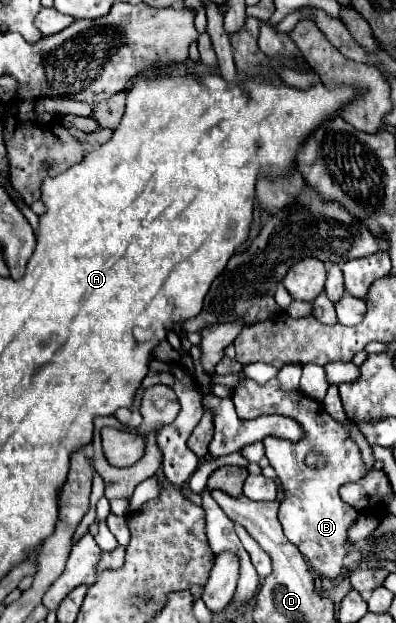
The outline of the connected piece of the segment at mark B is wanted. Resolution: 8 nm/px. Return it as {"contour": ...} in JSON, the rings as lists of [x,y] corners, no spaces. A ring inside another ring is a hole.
{"contour":[[[245,379],[231,397],[235,401],[240,419],[254,419],[262,414],[276,413],[295,419],[303,427],[305,439],[297,443],[275,437],[263,439],[265,455],[285,489],[285,499],[281,501],[279,509],[279,521],[283,525],[285,537],[303,553],[303,557],[307,557],[309,565],[319,577],[339,577],[343,571],[343,559],[351,547],[347,531],[359,519],[359,511],[341,501],[339,487],[349,481],[359,481],[367,473],[367,467],[363,465],[359,455],[359,447],[349,439],[345,427],[325,413],[319,401],[313,401],[299,391],[281,391],[277,379],[271,379],[265,385],[257,385],[255,381]],[[307,453],[319,453],[325,465],[315,469],[307,467]]]}

